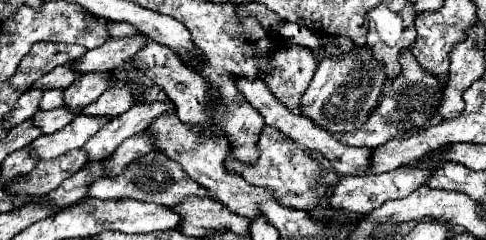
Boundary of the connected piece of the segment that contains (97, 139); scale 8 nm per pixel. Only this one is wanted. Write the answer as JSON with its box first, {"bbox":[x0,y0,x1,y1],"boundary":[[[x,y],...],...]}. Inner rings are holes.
{"bbox":[86,101,174,161],"boundary":[[[158,101],[158,103],[134,103],[126,113],[122,113],[118,119],[110,119],[86,145],[86,153],[88,153],[88,161],[94,159],[104,159],[106,155],[112,155],[112,151],[116,151],[116,147],[136,135],[142,133],[144,129],[148,129],[148,125],[152,123],[152,119],[156,119],[158,115],[164,115],[166,111],[174,109],[174,105],[170,101]]]}

